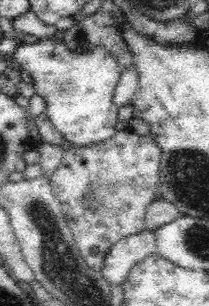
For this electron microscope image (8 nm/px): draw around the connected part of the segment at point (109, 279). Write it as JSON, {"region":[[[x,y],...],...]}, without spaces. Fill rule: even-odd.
{"region":[[[142,230],[139,234],[125,237],[110,248],[104,256],[100,273],[108,284],[122,284],[130,270],[141,262],[157,253],[155,232]]]}

